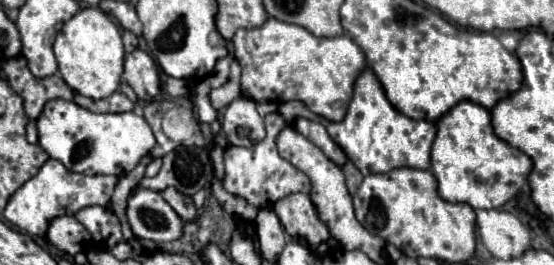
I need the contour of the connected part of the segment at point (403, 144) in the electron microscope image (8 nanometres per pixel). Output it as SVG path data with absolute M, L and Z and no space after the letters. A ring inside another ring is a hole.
M366 68L354 86L354 98L350 102L350 108L346 112L346 118L342 122L328 122L326 118L320 118L312 114L302 102L282 102L278 106L278 112L284 116L288 124L292 124L296 118L308 118L314 122L320 122L326 126L332 140L342 146L348 160L356 164L356 168L368 176L376 172L390 172L394 168L418 168L418 170L430 170L430 148L436 138L436 124L428 120L412 120L404 114L400 114L390 100L384 94L384 88L376 74Z

